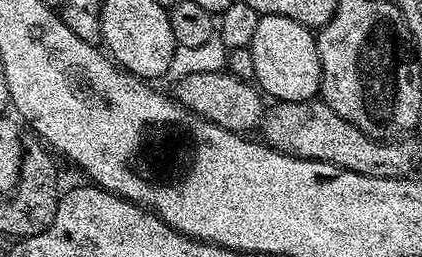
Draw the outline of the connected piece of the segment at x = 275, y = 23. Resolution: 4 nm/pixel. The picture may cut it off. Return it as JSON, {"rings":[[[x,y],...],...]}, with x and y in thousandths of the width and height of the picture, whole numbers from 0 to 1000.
{"rings":[[[618,62],[588,195],[604,241],[600,311],[630,377],[649,374],[645,385],[656,397],[718,397],[758,362],[761,245],[751,148],[709,86],[668,62]]]}

